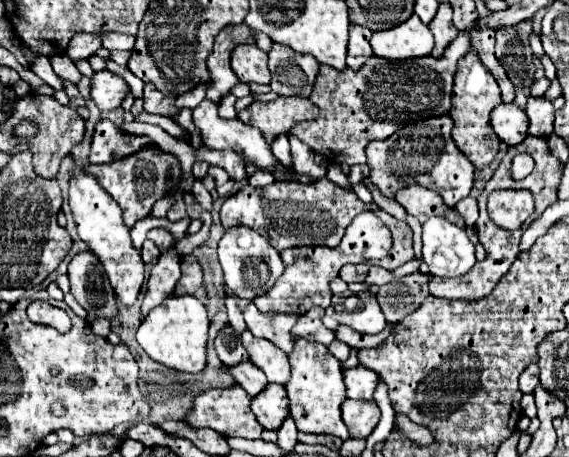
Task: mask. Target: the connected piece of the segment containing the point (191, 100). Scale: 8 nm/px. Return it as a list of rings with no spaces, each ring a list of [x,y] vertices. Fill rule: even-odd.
[[[200,83],[200,87],[194,87],[192,91],[186,91],[184,95],[178,95],[176,97],[176,107],[180,107],[180,109],[184,109],[184,107],[194,109],[204,97],[206,97],[206,85]]]

